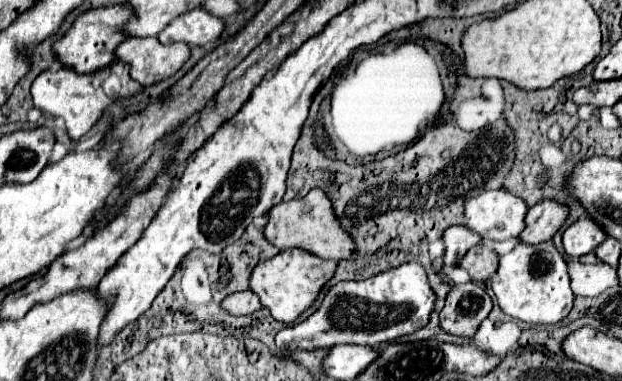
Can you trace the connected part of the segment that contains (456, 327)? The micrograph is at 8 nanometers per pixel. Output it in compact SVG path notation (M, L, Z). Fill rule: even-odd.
M467 281L447 293L445 307L439 313L441 327L459 337L473 337L477 325L489 315L493 303L481 283Z

